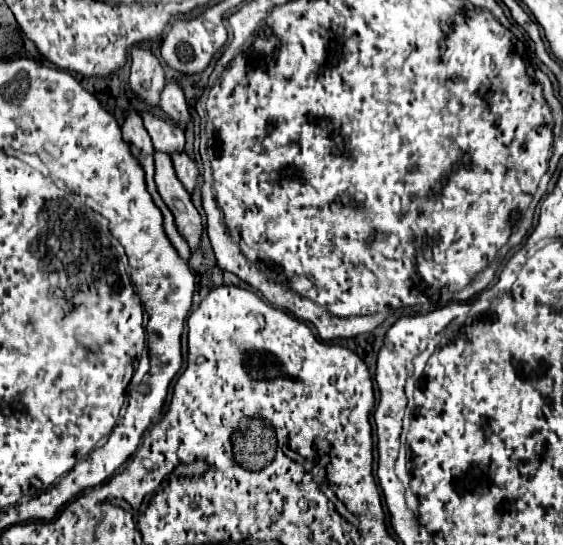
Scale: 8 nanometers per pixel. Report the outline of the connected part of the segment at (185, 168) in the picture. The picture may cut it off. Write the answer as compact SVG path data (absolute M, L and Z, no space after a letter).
M179 152L179 154L171 154L171 160L173 160L173 166L175 166L175 172L177 172L177 178L183 182L183 186L191 192L193 186L197 184L197 166L195 162L187 156L187 152Z

